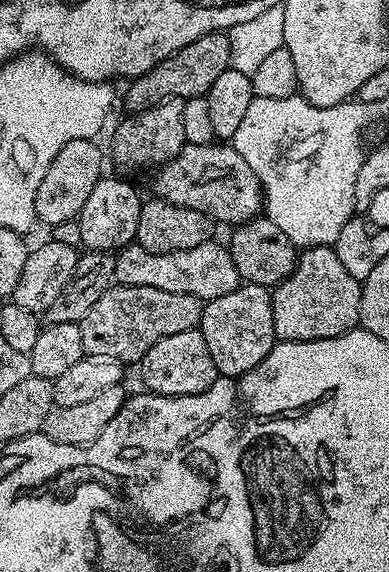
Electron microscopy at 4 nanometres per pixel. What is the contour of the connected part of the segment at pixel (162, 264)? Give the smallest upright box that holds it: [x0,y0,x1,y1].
[115,241,241,300]

